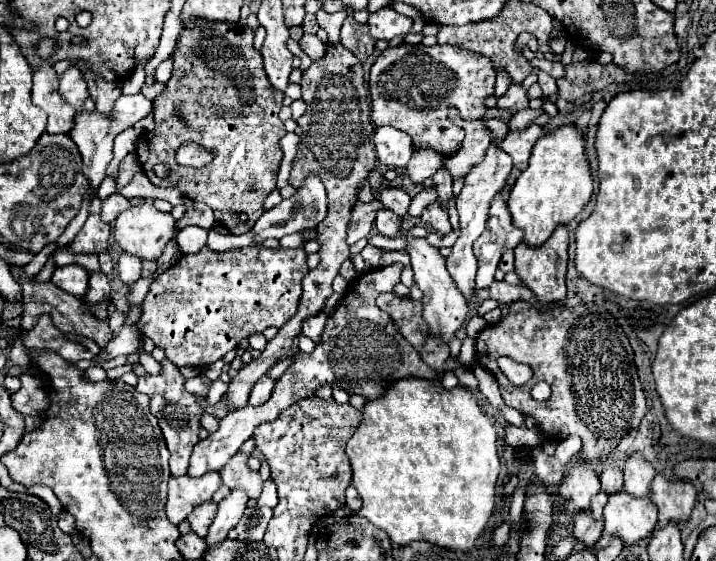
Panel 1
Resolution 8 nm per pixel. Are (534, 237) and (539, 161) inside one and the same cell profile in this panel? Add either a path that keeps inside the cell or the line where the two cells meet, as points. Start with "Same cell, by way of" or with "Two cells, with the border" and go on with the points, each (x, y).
Same cell, by way of (544, 209)

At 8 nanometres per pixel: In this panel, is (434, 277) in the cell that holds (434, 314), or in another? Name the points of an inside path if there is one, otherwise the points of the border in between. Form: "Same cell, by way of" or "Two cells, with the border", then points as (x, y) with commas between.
Same cell, by way of (433, 306)

